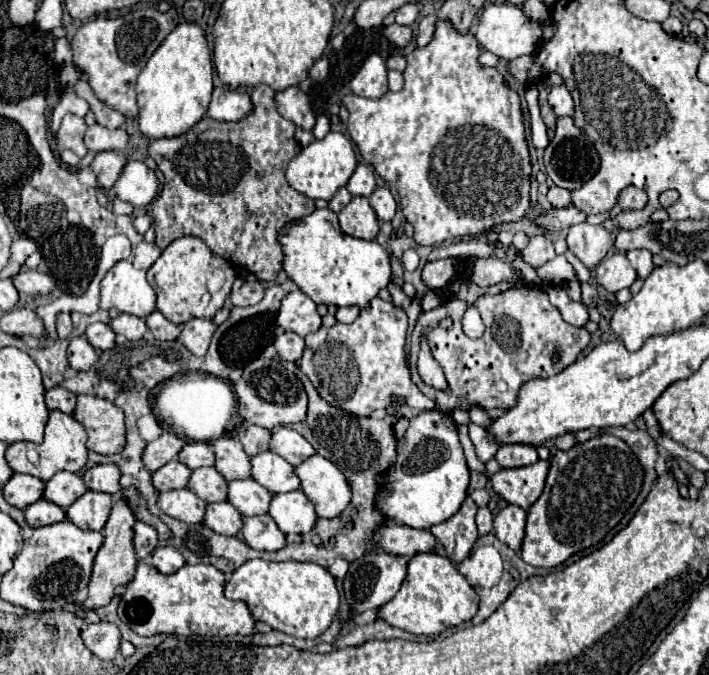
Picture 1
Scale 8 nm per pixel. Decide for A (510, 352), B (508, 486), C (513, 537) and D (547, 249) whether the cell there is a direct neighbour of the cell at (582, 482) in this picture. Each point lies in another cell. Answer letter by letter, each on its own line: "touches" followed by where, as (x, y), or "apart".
A: apart
B: touches (543, 487)
C: touches (524, 531)
D: apart

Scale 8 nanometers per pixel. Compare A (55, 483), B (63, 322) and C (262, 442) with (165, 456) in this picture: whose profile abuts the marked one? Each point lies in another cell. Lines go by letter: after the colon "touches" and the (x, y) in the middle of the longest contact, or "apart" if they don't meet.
A: apart
B: apart
C: apart

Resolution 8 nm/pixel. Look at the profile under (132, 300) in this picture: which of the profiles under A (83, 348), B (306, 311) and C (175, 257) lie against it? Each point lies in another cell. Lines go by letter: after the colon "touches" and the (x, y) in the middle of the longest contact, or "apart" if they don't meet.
A: apart
B: apart
C: touches (153, 288)

